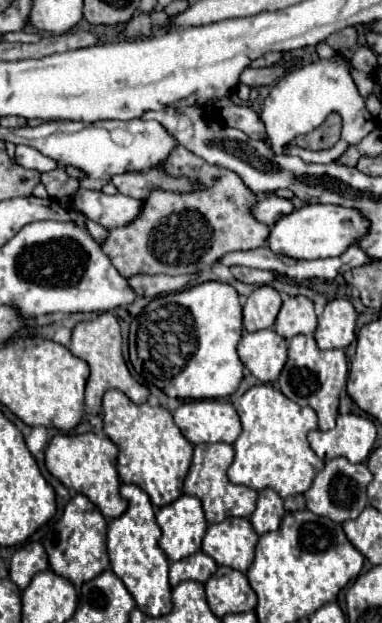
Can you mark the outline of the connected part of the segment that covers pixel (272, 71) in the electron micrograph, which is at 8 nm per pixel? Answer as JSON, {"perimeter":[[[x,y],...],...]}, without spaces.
{"perimeter":[[[281,65],[263,67],[263,69],[251,69],[251,67],[247,67],[241,73],[239,83],[245,83],[249,87],[265,87],[265,85],[271,85],[281,75],[283,75],[283,67]]]}

